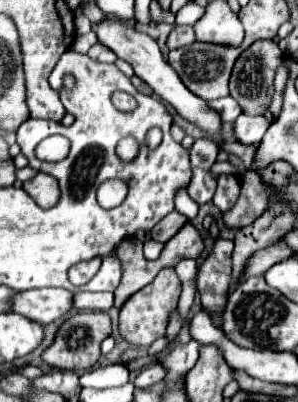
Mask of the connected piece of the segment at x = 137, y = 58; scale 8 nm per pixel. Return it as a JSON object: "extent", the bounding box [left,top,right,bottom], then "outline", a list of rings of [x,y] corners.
{"extent":[93,17,221,135],"outline":[[[109,17],[103,19],[101,25],[99,25],[99,23],[97,23],[97,25],[93,23],[93,33],[97,35],[99,43],[103,43],[105,47],[109,47],[119,59],[127,61],[127,63],[133,67],[135,75],[137,75],[139,79],[143,79],[149,87],[153,87],[153,91],[155,91],[165,103],[173,105],[173,107],[179,111],[179,115],[183,115],[183,117],[189,119],[191,123],[199,125],[199,127],[201,127],[203,131],[207,131],[209,135],[217,135],[217,133],[219,133],[221,119],[217,117],[217,113],[207,107],[207,101],[203,101],[203,99],[199,99],[197,95],[193,95],[193,93],[181,83],[181,79],[177,77],[177,73],[169,67],[169,63],[165,63],[165,59],[163,59],[163,55],[161,55],[157,43],[155,43],[149,35],[145,35],[145,33],[133,29],[133,27],[127,27],[127,25],[119,23],[119,21],[115,21],[115,19],[109,19]]]}

